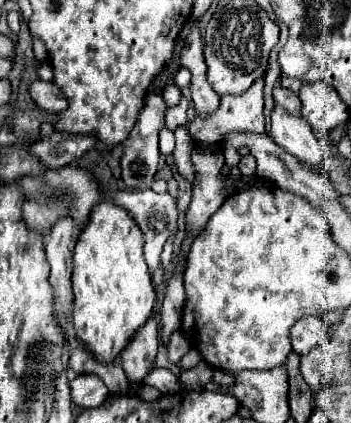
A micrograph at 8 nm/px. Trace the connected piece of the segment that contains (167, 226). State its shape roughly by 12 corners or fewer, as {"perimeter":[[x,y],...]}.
{"perimeter":[[118,191],[146,237],[156,271],[168,239],[178,235],[178,201],[166,191]]}

